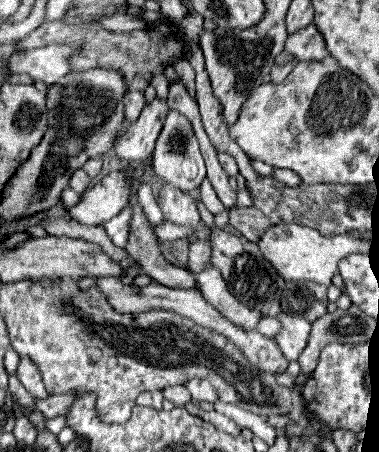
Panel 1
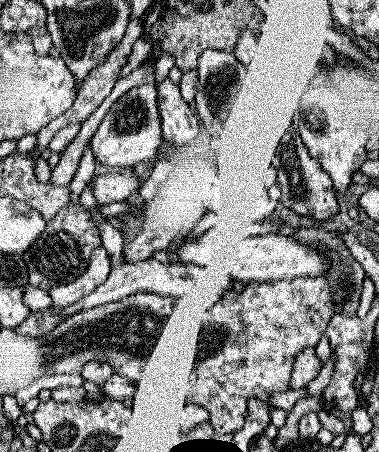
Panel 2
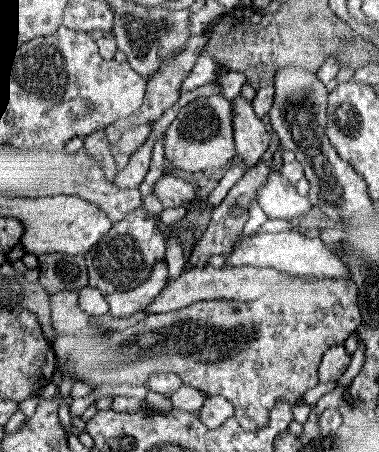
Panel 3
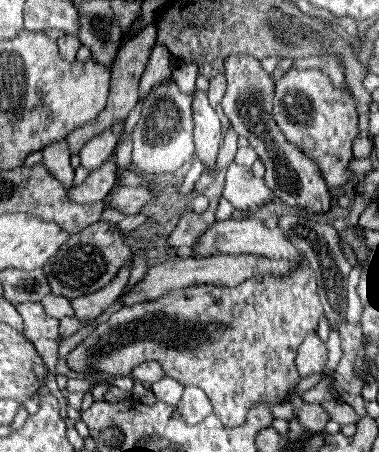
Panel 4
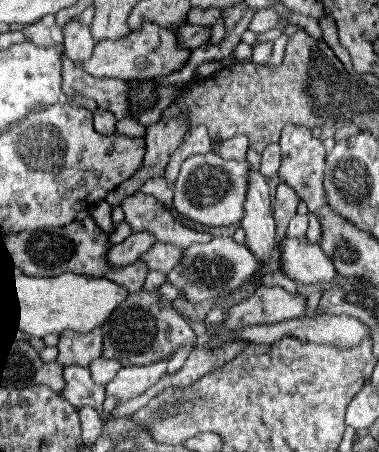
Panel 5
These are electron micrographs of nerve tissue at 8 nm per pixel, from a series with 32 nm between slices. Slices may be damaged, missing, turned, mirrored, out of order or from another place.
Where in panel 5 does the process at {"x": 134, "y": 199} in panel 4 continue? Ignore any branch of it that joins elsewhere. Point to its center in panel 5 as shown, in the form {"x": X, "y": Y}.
{"x": 162, "y": 258}

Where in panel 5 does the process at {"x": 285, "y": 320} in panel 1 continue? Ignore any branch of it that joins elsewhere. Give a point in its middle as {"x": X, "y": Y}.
{"x": 82, "y": 391}

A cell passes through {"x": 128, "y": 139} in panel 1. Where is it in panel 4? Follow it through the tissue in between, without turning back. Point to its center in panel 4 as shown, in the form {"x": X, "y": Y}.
{"x": 207, "y": 133}

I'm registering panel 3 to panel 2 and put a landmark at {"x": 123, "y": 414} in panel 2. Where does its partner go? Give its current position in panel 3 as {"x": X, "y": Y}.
{"x": 192, "y": 424}

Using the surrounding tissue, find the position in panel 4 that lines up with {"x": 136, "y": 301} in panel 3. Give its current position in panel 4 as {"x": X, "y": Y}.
{"x": 103, "y": 300}

